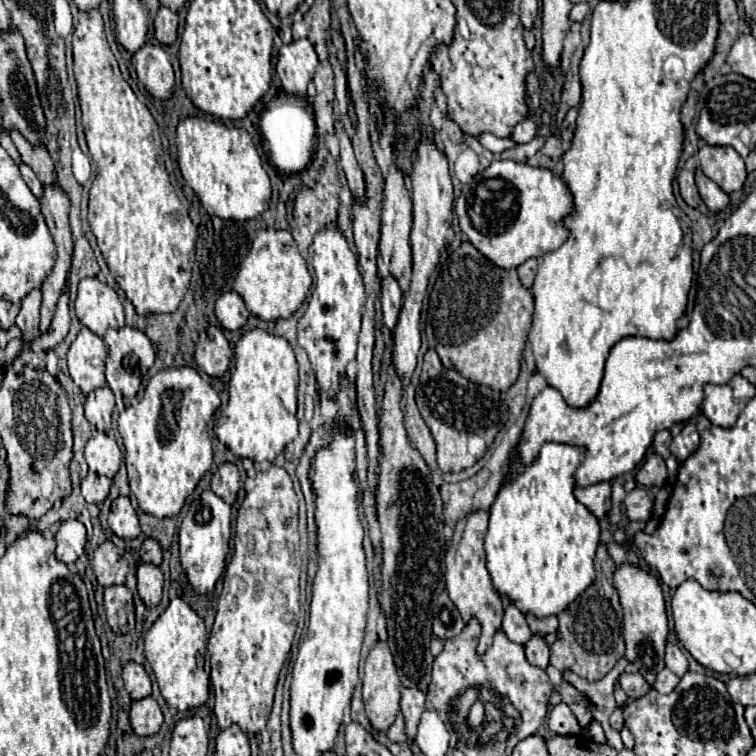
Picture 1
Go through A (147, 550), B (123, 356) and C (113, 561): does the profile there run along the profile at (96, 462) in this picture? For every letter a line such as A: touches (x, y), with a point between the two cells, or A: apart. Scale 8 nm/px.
A: apart
B: apart
C: apart

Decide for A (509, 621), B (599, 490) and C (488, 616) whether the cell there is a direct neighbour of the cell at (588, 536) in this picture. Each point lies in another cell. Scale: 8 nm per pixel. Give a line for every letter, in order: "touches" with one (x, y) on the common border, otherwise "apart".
A: touches (517, 607)
B: touches (584, 504)
C: touches (485, 558)

